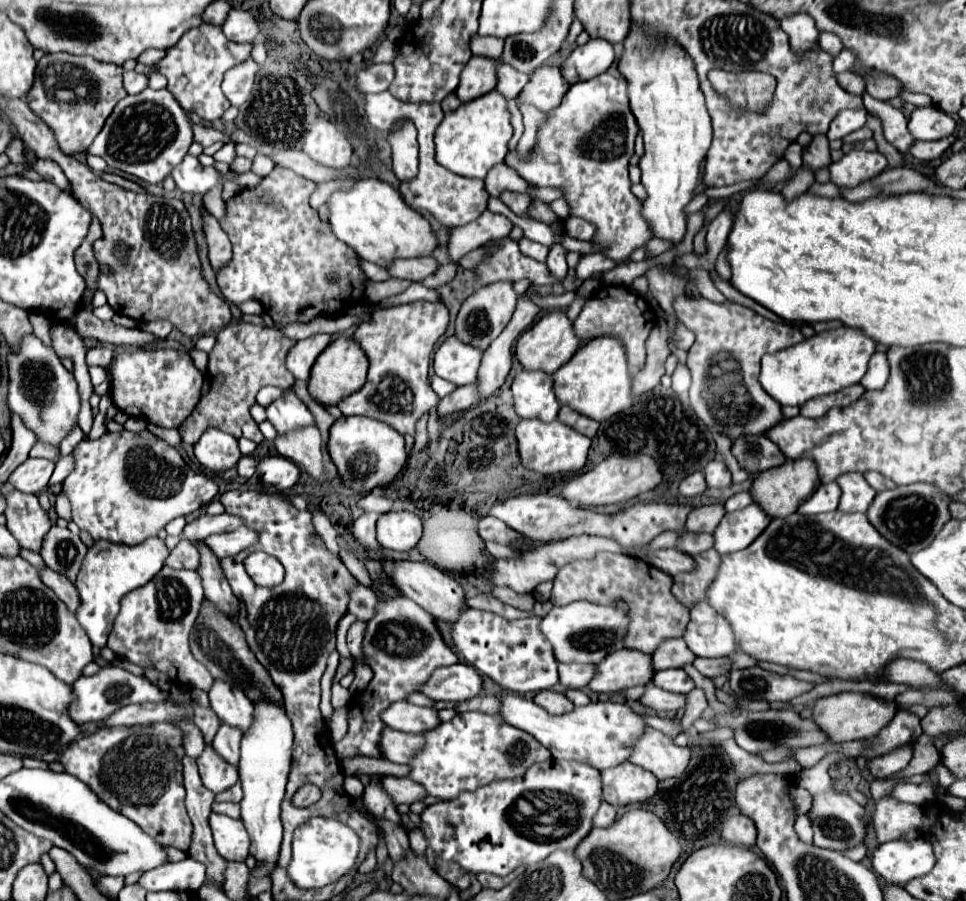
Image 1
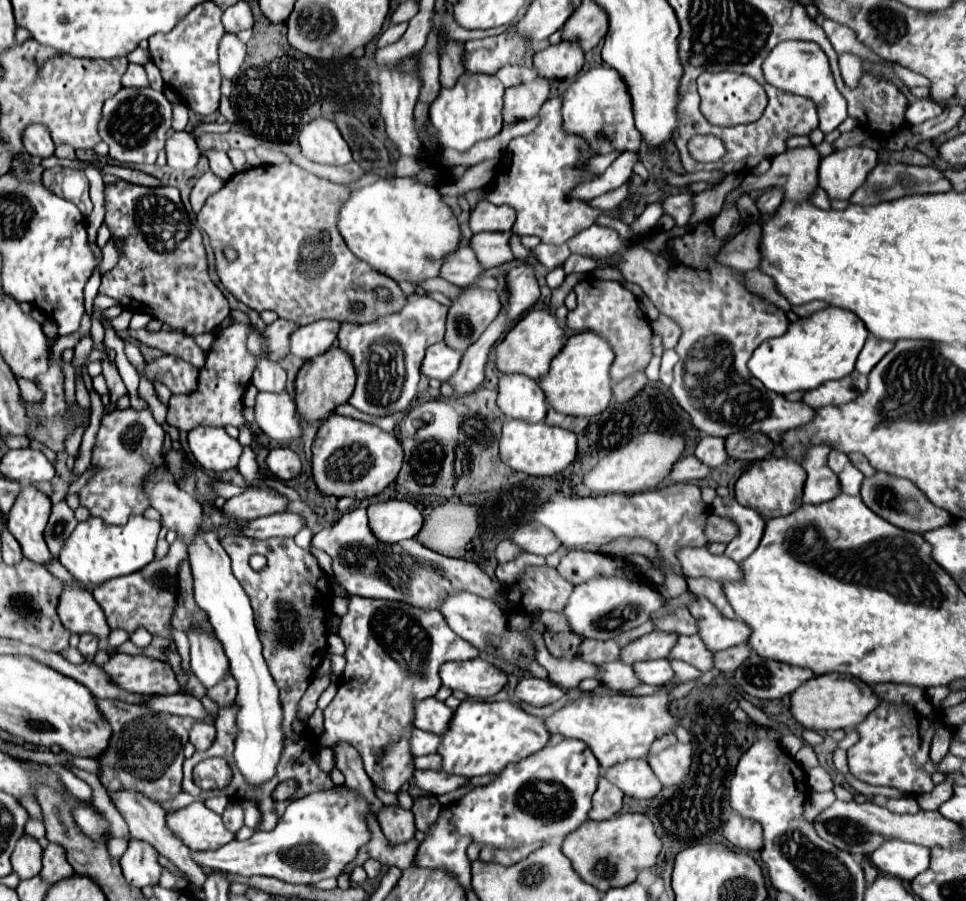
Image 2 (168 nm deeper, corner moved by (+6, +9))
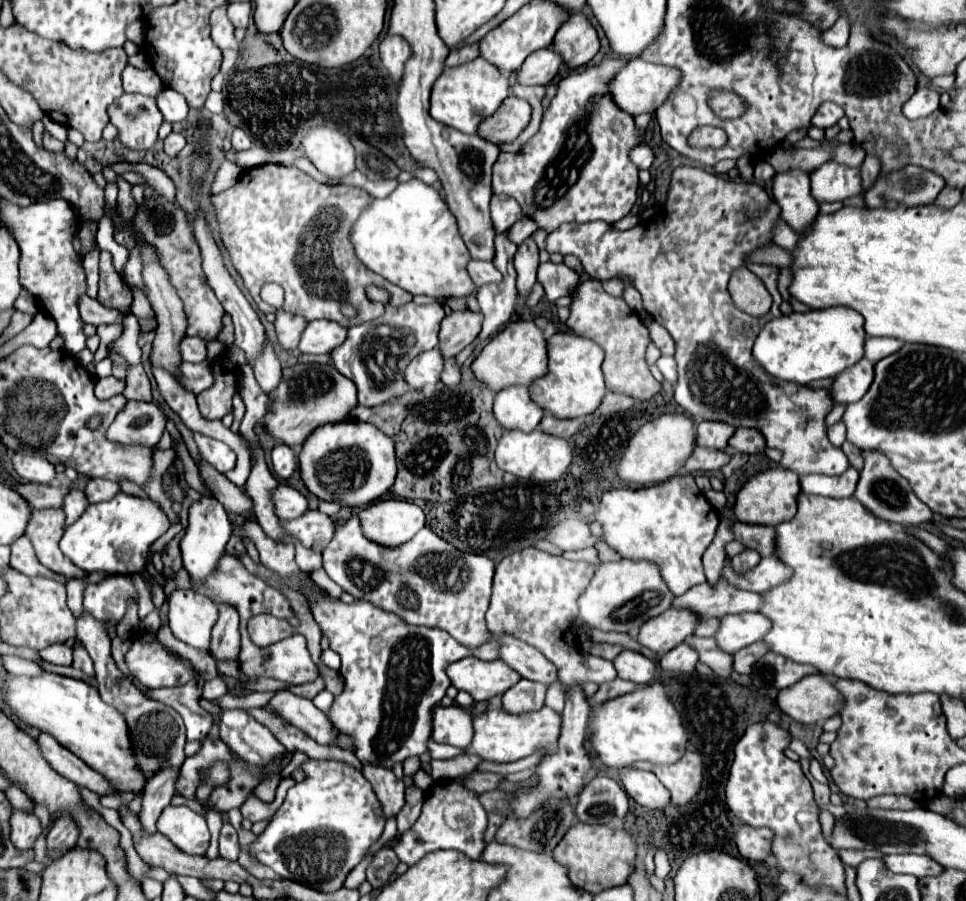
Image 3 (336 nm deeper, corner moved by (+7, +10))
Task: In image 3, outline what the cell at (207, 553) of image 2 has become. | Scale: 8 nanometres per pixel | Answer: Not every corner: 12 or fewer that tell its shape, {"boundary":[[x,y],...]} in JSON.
{"boundary":[[201,497],[181,539],[183,567],[201,587],[231,537],[221,501]]}

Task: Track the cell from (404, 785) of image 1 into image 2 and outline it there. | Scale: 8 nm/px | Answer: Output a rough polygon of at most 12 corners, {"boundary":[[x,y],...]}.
{"boundary":[[416,770],[414,782],[428,794],[448,794],[468,784],[456,774]]}

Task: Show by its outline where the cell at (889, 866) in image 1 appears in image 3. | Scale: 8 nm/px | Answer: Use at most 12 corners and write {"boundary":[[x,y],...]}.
{"boundary":[[885,855],[893,873],[915,877],[941,873],[943,867],[927,855]]}

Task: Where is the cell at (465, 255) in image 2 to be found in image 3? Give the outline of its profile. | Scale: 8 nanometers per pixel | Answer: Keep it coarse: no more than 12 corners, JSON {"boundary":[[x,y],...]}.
{"boundary":[[491,261],[467,263],[467,273],[477,287],[501,281]]}

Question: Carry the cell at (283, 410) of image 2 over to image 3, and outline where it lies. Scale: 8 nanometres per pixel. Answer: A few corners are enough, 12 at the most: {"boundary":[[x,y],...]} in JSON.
{"boundary":[[269,341],[253,371],[261,391],[277,389],[281,375],[279,359]]}

